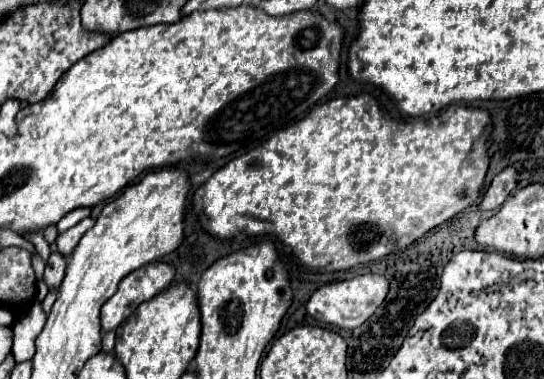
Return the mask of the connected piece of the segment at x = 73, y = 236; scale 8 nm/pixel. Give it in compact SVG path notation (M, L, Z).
M86 217L86 219L82 219L78 225L70 227L70 229L68 229L68 231L64 231L62 235L58 235L58 237L60 237L60 241L56 239L58 251L60 251L62 255L70 257L70 253L72 253L72 251L74 251L74 247L76 247L76 243L80 241L80 235L82 235L84 231L88 231L88 227L92 227L92 223L94 223L94 219Z

